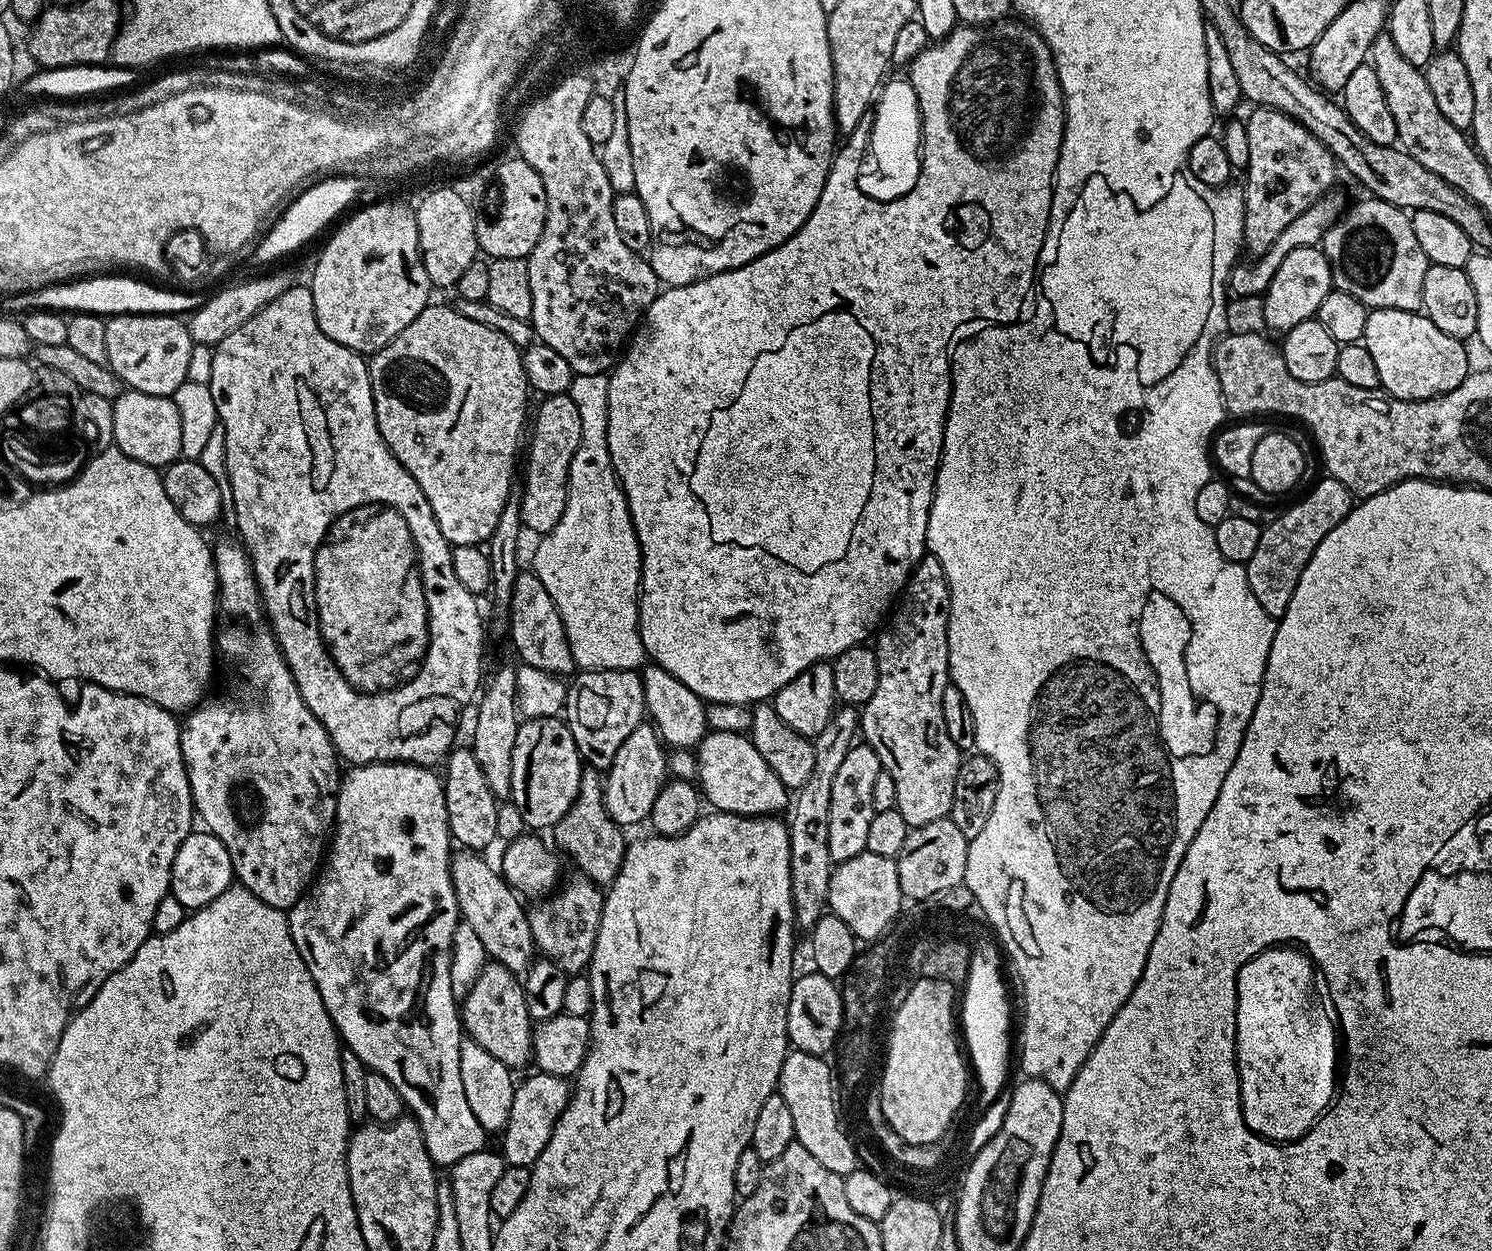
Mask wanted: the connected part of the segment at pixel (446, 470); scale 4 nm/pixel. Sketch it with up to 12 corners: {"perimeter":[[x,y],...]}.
{"perimeter":[[432,302],[368,360],[378,430],[453,546],[488,542],[530,389]]}

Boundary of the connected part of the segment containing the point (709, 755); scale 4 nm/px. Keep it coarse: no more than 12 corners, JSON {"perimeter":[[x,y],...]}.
{"perimeter":[[709,731],[694,753],[715,811],[771,816],[790,789],[747,735]]}

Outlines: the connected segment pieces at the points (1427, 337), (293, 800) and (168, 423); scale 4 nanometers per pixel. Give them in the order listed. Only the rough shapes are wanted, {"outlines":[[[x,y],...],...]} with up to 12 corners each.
{"outlines":[[[1373,308],[1362,341],[1398,400],[1446,394],[1468,352],[1420,312]],[[239,539],[212,548],[242,680],[180,724],[192,807],[281,910],[336,823],[341,757],[302,702]],[[124,390],[112,401],[122,454],[157,470],[181,459],[172,396]]]}

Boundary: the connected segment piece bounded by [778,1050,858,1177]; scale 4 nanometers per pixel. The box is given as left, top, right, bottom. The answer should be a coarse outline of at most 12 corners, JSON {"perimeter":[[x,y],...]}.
{"perimeter":[[789,1051],[778,1095],[795,1143],[848,1176],[856,1148],[840,1129],[834,1068]]}

